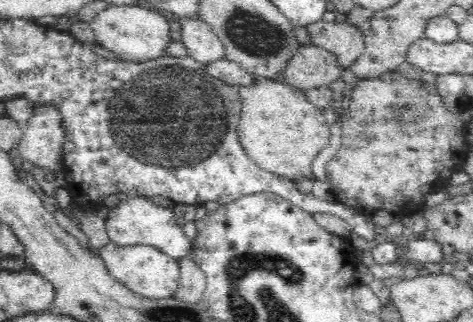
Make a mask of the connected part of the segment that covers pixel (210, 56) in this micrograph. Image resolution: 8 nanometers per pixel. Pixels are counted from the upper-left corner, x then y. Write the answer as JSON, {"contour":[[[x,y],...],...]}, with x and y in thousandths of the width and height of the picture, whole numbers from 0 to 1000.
{"contour":[[[378,50],[383,130],[397,158],[397,177],[433,202],[476,177],[467,121],[450,90],[414,50]]]}

